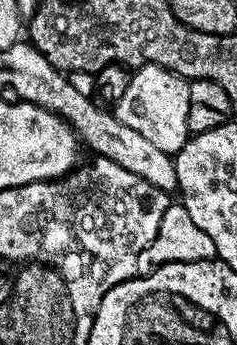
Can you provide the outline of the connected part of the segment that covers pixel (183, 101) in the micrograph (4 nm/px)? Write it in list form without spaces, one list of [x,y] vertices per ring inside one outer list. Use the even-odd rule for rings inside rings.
[[[143,65],[131,71],[126,93],[114,108],[114,113],[126,128],[146,136],[150,144],[169,152],[180,150],[189,140],[186,115],[190,113],[189,79],[161,66]]]

